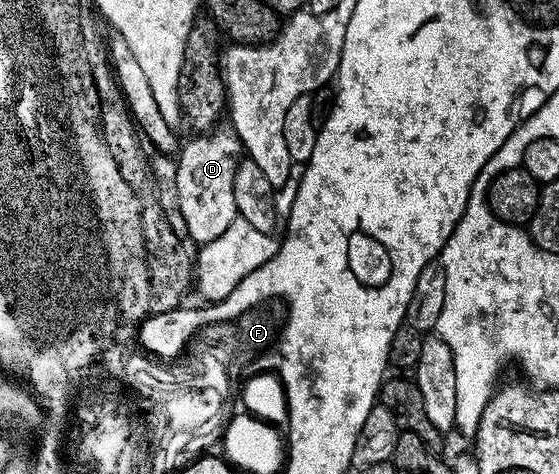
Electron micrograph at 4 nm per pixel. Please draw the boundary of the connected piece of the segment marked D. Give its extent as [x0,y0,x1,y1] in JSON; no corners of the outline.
[176,127,243,246]

